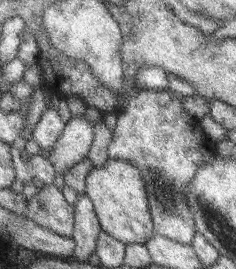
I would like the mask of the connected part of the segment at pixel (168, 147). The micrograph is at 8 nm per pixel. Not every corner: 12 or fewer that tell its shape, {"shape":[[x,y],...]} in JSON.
{"shape":[[169,89],[117,114],[109,158],[136,164],[156,233],[192,245],[188,188],[216,157]]}

